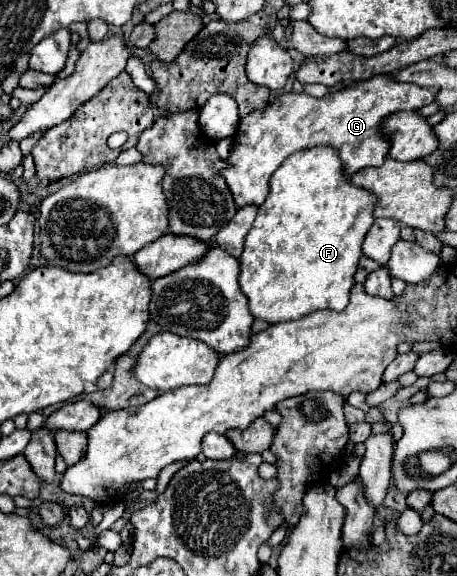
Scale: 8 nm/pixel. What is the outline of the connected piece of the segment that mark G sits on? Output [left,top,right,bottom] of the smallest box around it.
[220,76,436,208]

